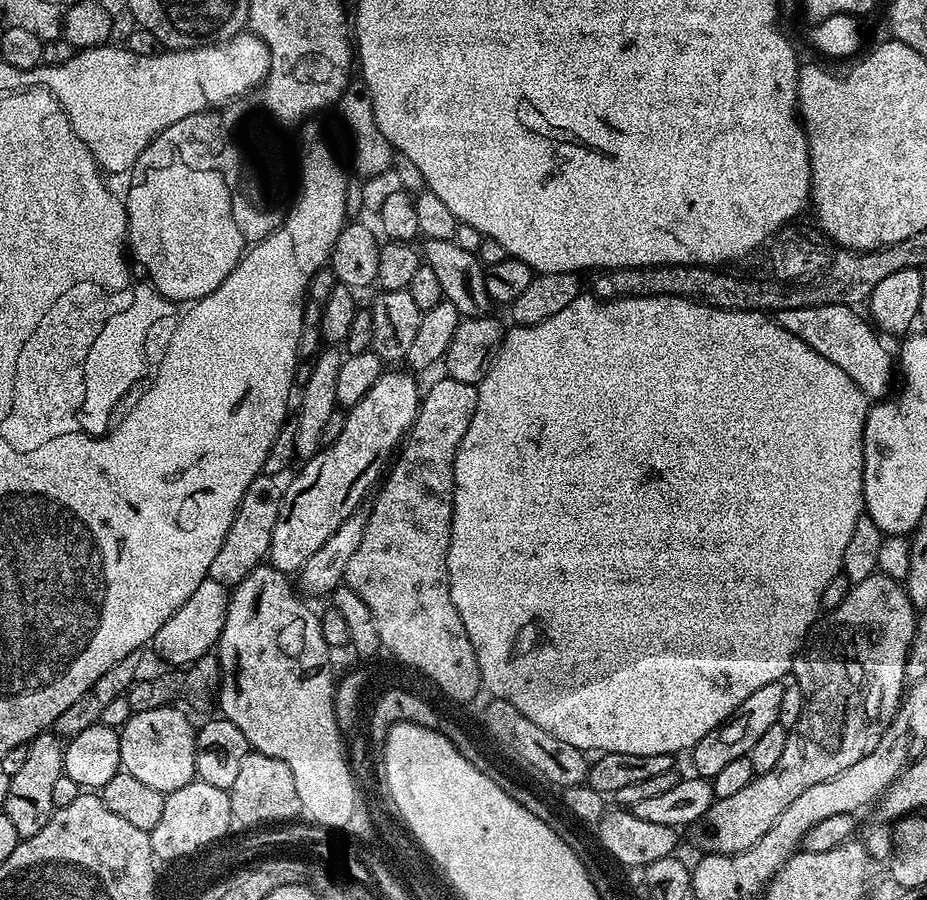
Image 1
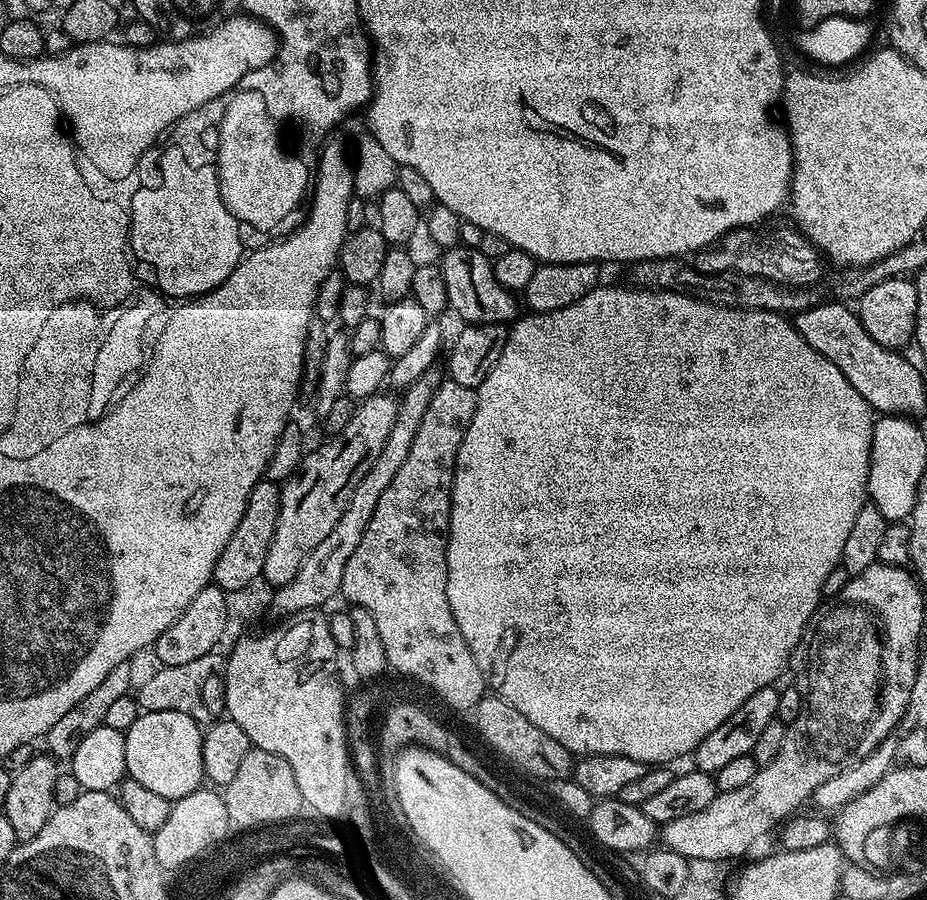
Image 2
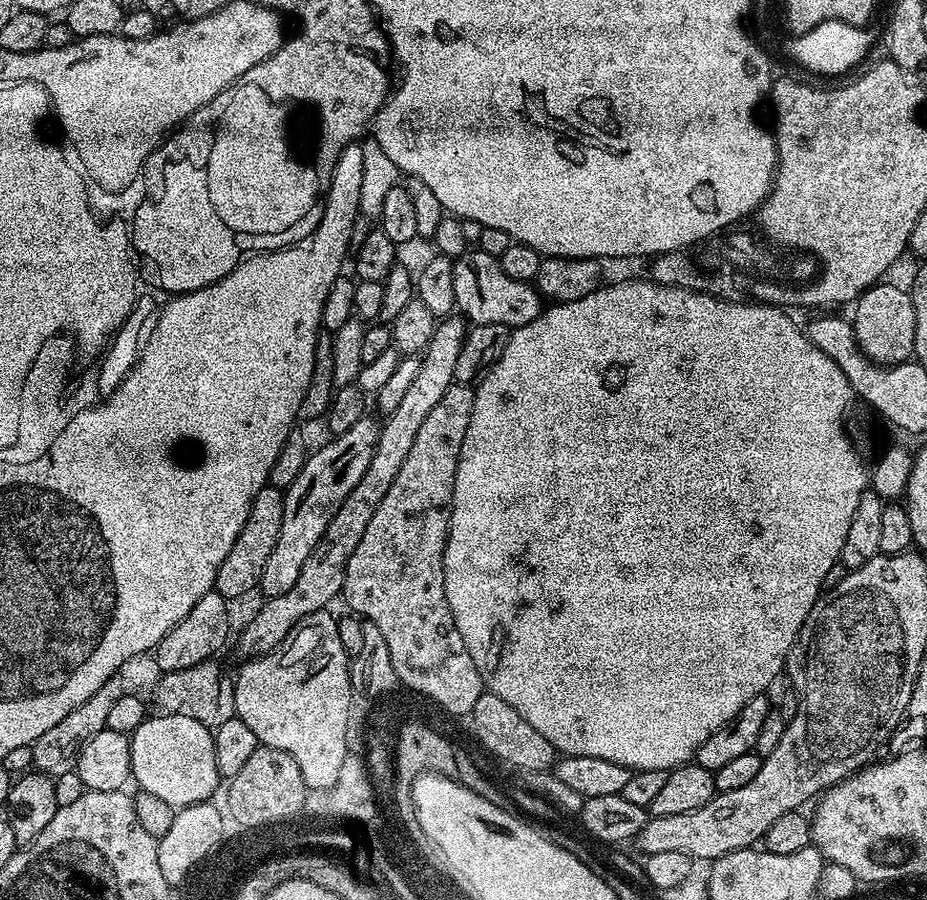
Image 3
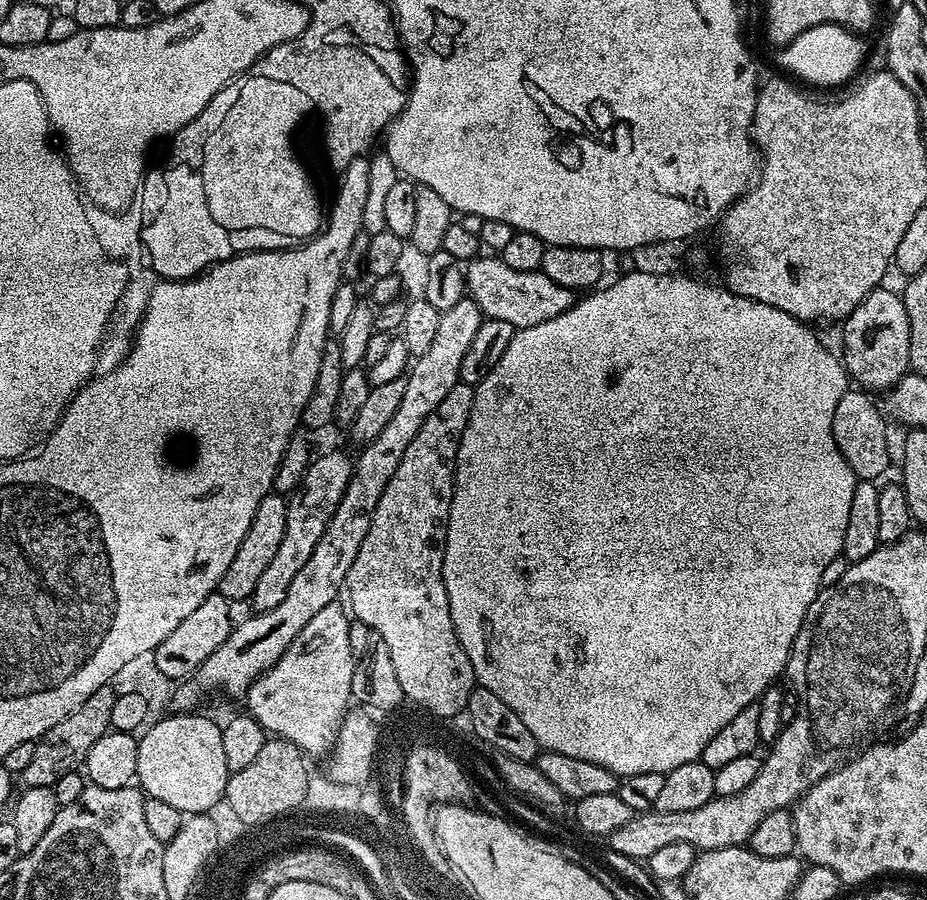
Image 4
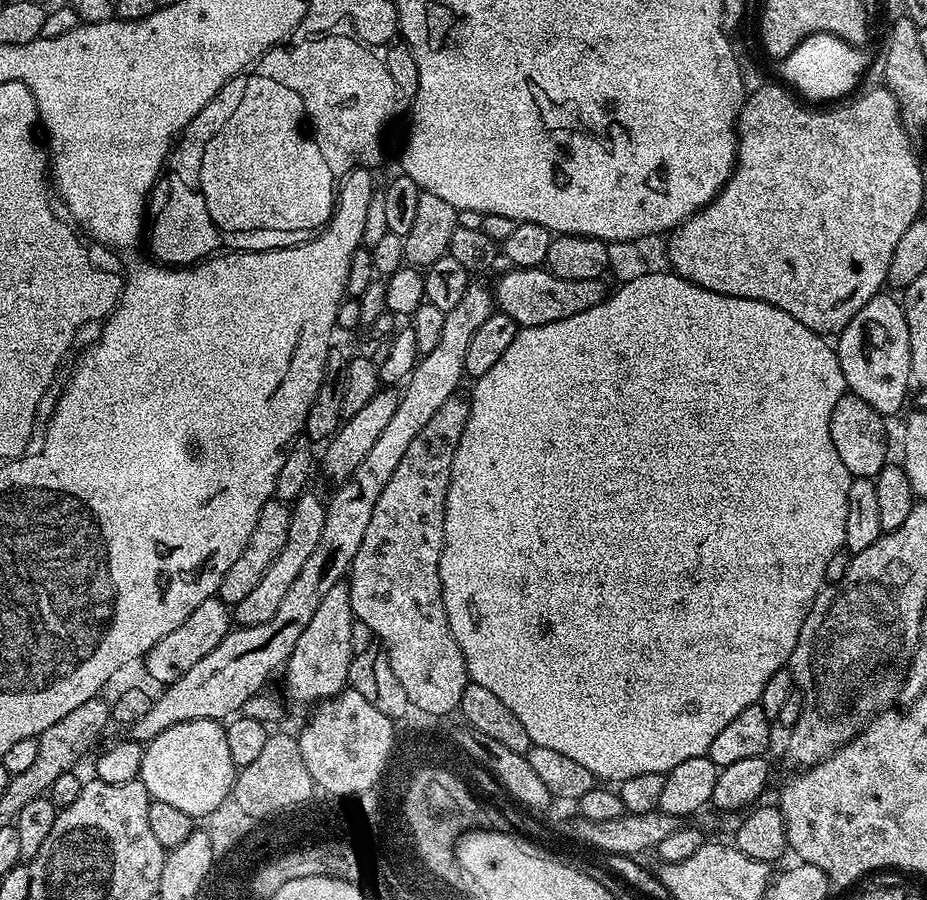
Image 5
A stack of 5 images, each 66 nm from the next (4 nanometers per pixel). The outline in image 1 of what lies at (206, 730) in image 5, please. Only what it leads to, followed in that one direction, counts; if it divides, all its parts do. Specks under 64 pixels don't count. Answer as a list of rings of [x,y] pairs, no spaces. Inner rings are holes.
[[[165,706],[133,712],[119,729],[120,766],[123,771],[134,774],[145,786],[162,793],[173,792],[196,779],[194,746],[196,728],[180,706]]]

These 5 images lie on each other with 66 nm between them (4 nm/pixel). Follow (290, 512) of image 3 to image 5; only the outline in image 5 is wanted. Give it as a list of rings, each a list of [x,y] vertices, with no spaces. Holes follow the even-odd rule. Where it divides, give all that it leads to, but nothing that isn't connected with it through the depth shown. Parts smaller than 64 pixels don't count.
[[[315,490],[302,493],[291,505],[290,534],[286,534],[286,546],[282,546],[282,554],[274,558],[270,570],[266,570],[265,576],[258,581],[258,587],[231,609],[233,621],[239,627],[259,626],[262,622],[270,622],[270,618],[274,618],[278,606],[282,606],[286,593],[290,591],[290,586],[294,586],[298,574],[302,574],[302,565],[305,564],[306,558],[310,558],[314,546],[318,546],[318,538],[322,538],[322,526],[326,522],[325,507],[325,497],[320,497]]]

